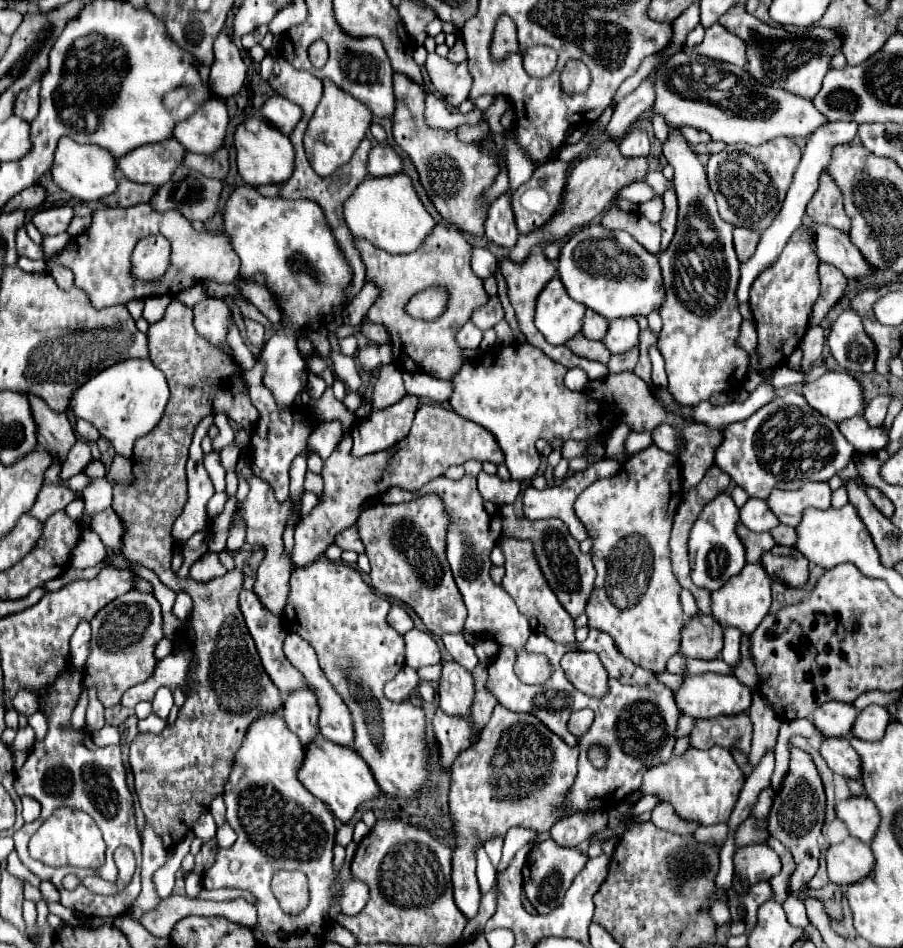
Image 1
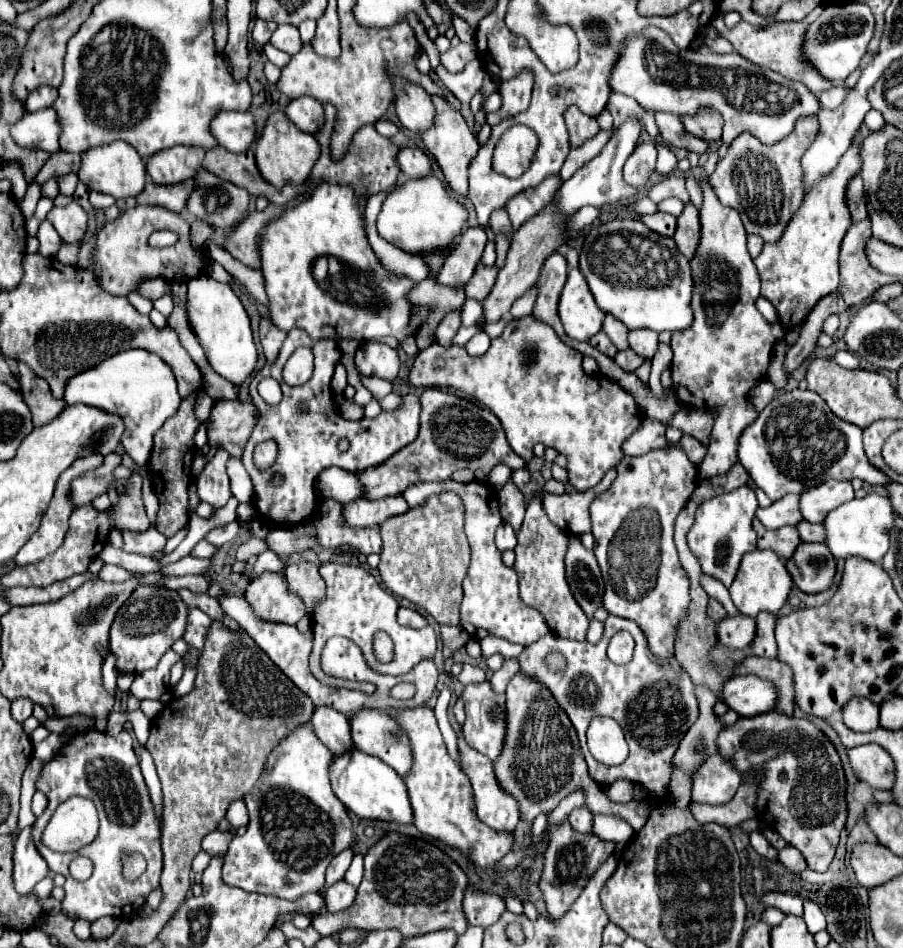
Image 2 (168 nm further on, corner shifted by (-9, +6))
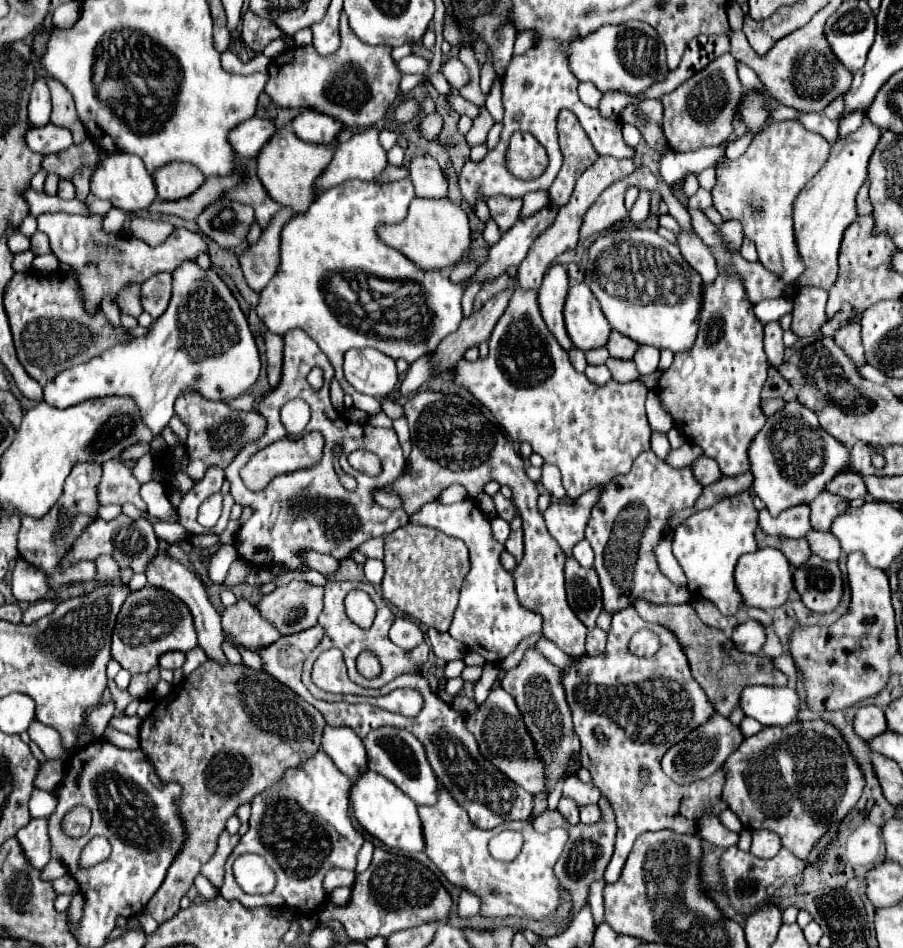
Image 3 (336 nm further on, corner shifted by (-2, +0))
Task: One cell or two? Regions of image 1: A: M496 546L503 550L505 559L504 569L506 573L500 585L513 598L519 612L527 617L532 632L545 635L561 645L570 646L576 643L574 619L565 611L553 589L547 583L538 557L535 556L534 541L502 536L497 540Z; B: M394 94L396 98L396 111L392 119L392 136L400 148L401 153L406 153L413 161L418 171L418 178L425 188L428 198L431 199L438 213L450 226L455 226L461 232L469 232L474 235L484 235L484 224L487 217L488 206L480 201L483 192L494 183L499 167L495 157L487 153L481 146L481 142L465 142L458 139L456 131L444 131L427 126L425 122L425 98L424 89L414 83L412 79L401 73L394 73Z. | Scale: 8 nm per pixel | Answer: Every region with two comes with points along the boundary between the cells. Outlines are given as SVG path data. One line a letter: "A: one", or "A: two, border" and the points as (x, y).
A: one
B: one

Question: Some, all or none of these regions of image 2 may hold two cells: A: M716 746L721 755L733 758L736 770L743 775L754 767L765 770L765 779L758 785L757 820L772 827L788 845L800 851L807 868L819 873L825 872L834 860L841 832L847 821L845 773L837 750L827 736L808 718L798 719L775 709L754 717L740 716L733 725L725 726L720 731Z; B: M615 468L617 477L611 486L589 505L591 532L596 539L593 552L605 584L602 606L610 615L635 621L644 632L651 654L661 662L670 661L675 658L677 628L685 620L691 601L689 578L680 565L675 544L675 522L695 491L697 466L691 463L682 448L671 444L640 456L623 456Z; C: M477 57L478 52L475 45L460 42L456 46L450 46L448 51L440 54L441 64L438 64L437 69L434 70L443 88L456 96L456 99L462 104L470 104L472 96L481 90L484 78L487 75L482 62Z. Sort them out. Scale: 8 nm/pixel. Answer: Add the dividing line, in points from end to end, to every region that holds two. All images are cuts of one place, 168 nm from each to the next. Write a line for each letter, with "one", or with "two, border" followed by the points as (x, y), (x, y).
A: one
B: one
C: two, border (476, 58), (470, 60), (462, 70), (457, 72), (451, 72), (441, 64)

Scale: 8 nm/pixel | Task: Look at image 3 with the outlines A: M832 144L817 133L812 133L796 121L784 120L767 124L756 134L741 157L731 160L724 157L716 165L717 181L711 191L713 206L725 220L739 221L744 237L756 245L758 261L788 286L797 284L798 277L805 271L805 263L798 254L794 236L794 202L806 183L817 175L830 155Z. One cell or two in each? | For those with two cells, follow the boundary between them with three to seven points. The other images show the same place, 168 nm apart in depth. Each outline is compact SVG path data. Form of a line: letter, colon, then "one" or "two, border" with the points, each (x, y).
A: one

